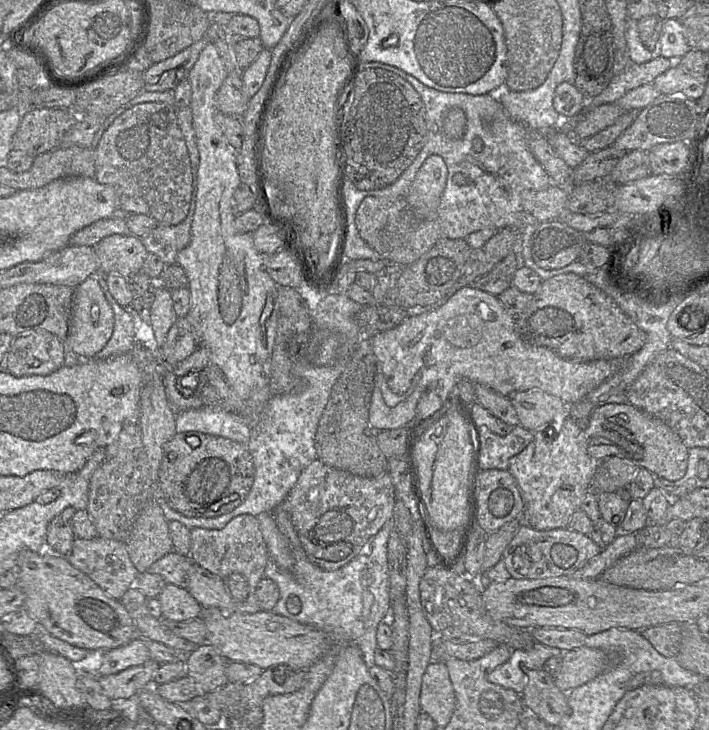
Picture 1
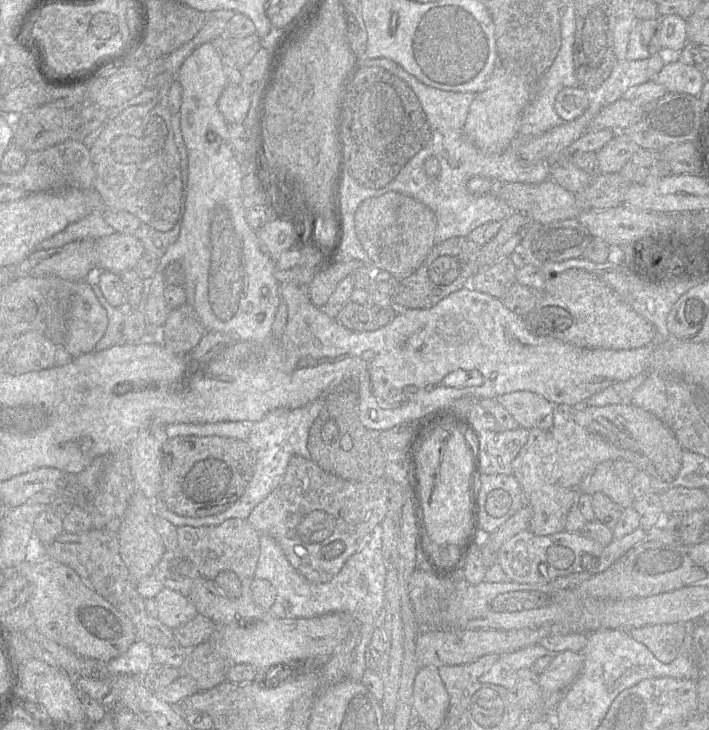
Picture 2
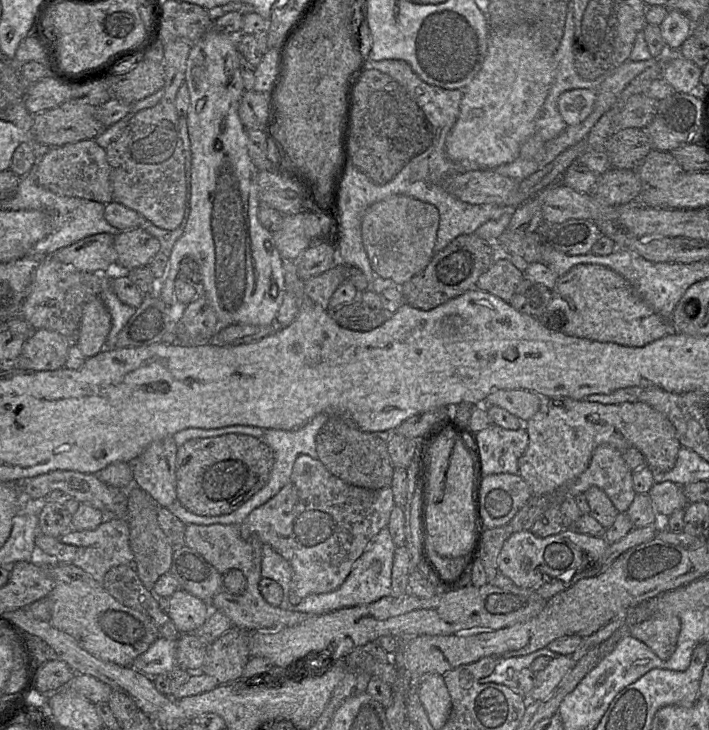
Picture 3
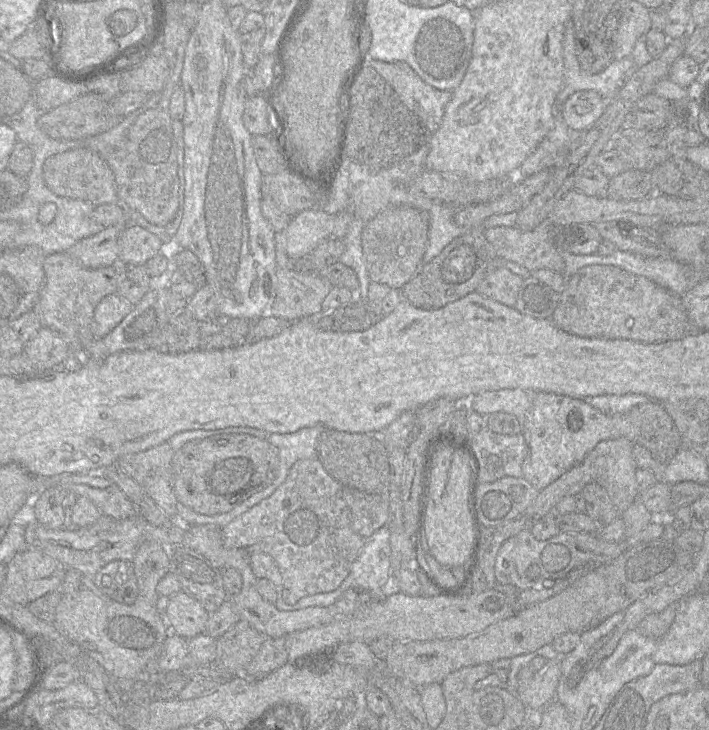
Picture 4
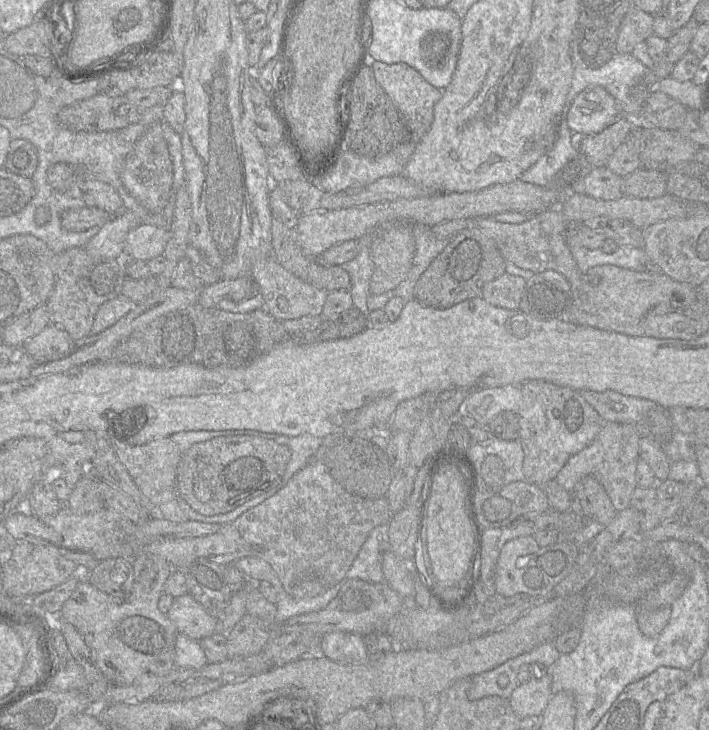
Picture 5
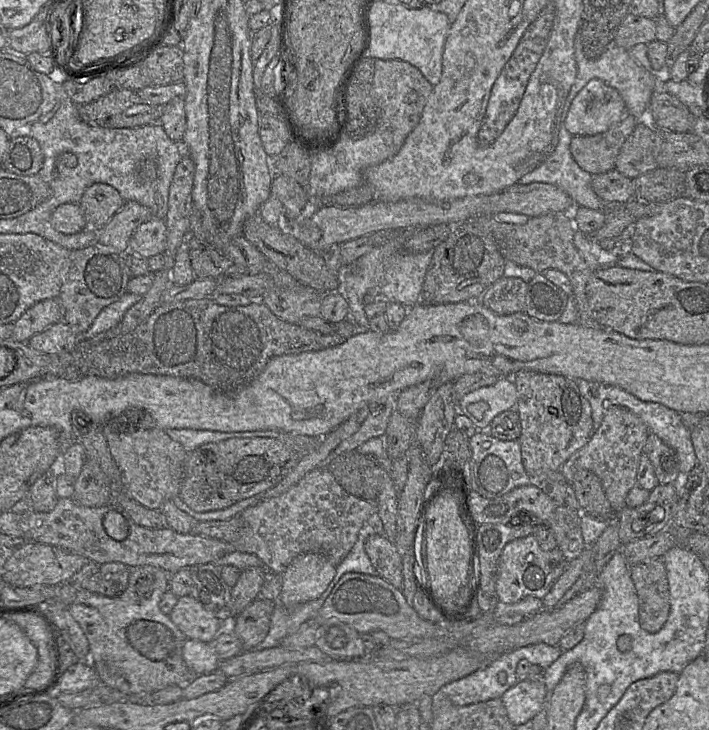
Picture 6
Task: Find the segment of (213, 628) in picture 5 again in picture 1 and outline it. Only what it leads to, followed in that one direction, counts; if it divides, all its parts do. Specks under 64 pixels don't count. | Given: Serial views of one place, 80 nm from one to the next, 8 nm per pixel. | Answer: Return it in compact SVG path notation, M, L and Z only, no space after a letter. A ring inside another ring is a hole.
M166 584L157 598L161 604L162 619L189 621L200 617L203 611L185 587Z

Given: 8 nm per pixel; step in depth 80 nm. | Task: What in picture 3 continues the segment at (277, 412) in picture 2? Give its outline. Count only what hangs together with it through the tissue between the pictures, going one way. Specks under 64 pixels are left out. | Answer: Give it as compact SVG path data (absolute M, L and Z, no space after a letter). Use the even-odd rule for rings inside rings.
M319 413L314 416L307 424L297 430L281 430L281 429L266 429L261 440L268 445L274 453L274 464L267 483L248 501L241 505L238 509L230 514L220 516L200 516L189 512L178 501L174 502L167 509L178 518L183 524L196 524L196 525L212 525L212 524L238 524L240 525L249 513L255 508L267 502L270 498L276 495L279 490L287 484L290 479L292 468L296 458L300 455L308 455L312 458L318 459L316 451L316 436L321 427L328 420L329 415L326 413Z

